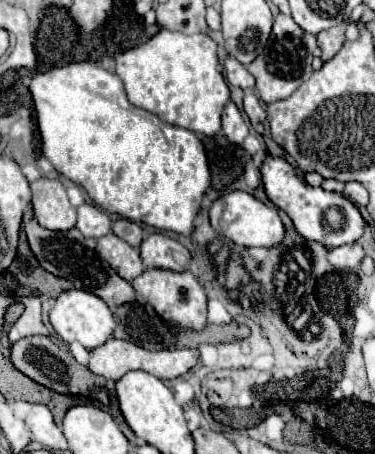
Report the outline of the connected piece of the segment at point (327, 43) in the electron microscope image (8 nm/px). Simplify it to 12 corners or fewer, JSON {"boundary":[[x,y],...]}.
{"boundary":[[350,20],[318,32],[322,60],[330,60],[346,42]]}

